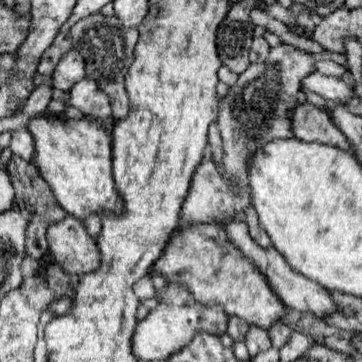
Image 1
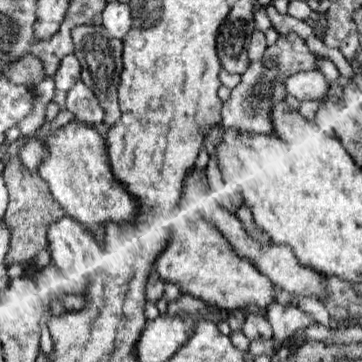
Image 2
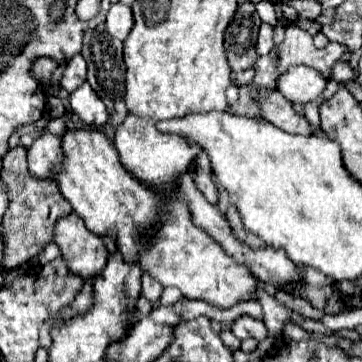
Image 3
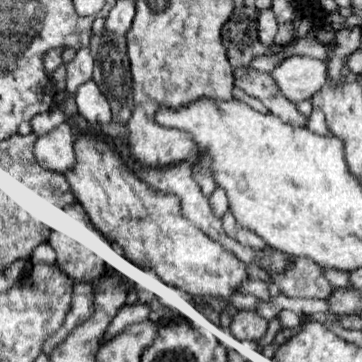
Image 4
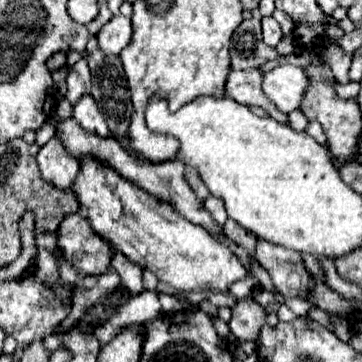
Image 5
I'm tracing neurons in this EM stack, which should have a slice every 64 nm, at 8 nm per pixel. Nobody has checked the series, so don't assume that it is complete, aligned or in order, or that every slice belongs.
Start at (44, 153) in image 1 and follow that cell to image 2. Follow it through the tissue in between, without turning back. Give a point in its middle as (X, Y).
(77, 167)

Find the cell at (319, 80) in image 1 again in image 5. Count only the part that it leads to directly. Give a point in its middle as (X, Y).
(285, 86)

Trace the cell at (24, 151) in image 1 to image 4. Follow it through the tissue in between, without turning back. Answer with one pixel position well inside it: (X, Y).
(54, 153)

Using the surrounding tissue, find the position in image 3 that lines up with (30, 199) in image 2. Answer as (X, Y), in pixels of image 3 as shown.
(35, 196)

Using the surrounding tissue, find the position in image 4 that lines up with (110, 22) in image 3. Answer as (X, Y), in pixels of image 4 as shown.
(114, 12)

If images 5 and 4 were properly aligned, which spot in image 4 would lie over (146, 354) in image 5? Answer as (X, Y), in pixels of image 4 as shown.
(140, 358)

